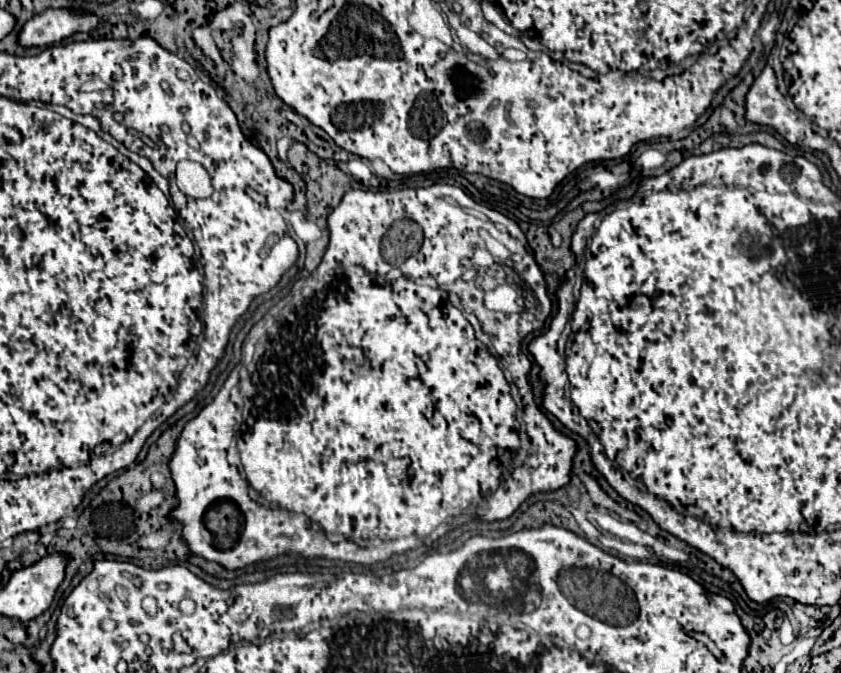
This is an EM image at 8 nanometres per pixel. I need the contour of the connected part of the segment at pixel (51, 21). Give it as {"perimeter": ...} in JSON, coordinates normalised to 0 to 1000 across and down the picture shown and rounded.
{"perimeter":[[[54,15],[30,33],[20,53],[20,65],[27,71],[61,68],[87,48],[108,48],[115,39],[118,30],[113,24],[101,24],[99,18],[84,21],[82,15]]]}

